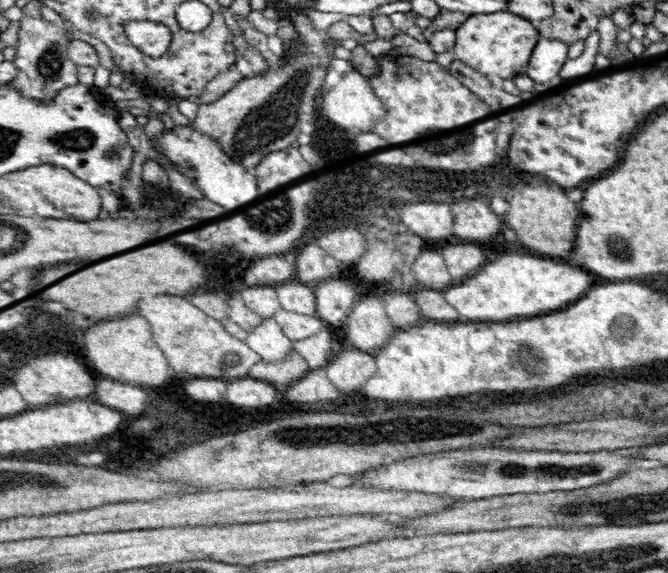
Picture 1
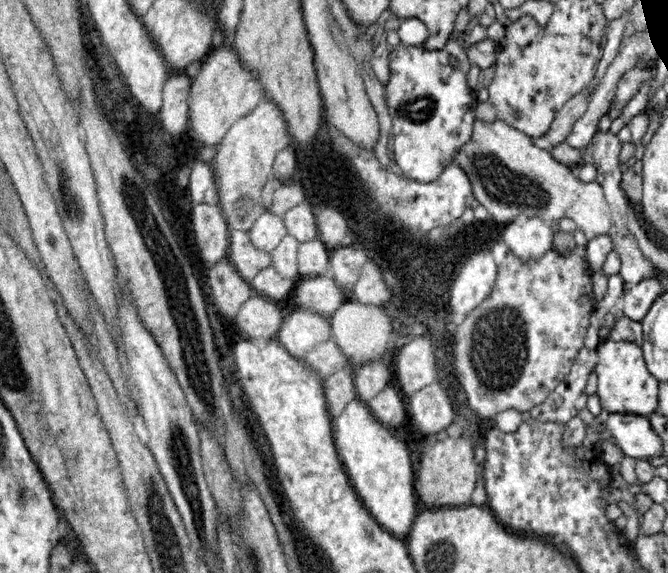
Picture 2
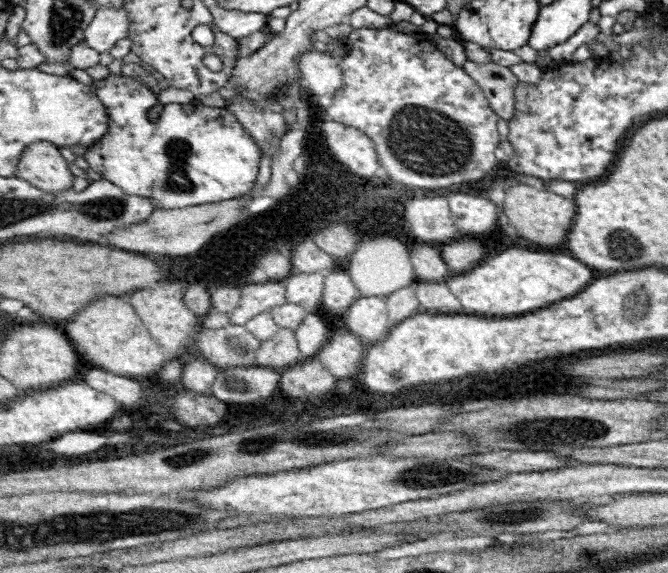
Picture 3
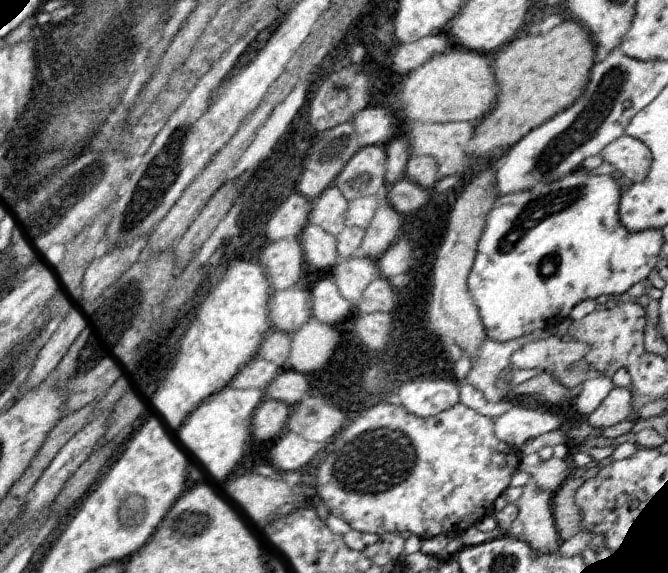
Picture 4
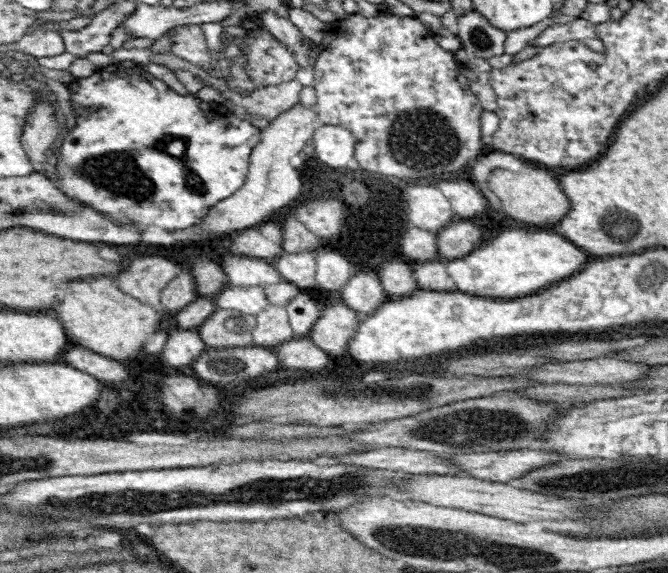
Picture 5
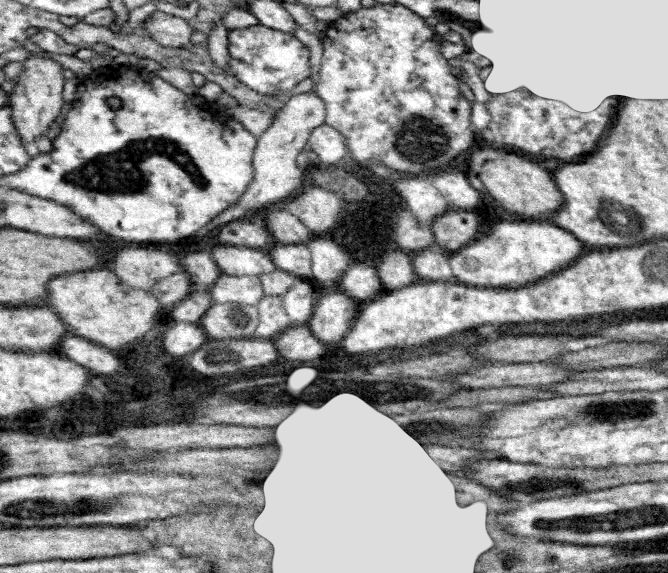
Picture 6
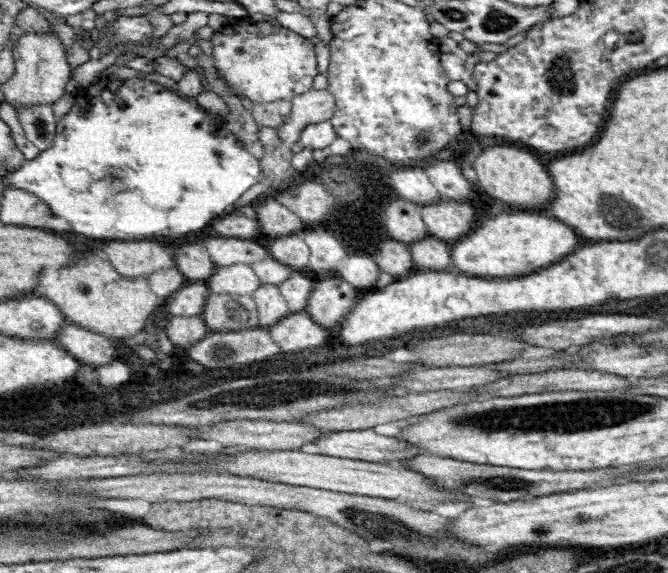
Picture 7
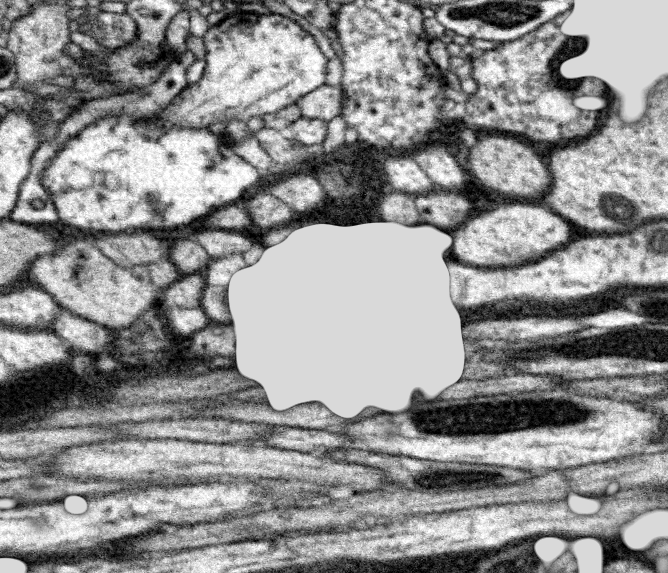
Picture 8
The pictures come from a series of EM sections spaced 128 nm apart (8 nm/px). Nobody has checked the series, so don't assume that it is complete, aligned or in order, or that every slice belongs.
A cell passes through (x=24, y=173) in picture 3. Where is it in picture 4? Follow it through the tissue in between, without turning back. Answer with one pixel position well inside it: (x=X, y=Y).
(x=630, y=159)

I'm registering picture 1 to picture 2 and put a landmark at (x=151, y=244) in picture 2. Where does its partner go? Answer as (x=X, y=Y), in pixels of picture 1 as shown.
(x=246, y=448)

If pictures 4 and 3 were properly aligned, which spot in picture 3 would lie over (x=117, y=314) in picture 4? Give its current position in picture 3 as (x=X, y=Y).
(x=485, y=429)

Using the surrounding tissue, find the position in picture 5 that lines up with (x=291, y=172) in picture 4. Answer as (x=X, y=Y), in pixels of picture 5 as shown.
(x=275, y=393)

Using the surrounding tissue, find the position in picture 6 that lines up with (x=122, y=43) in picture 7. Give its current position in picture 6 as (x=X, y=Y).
(x=122, y=43)

